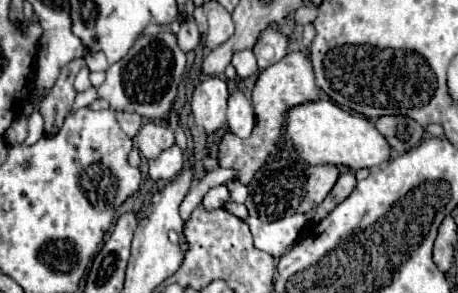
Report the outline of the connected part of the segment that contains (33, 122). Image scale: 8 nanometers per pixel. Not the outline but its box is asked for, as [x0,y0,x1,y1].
[26,113,44,145]

